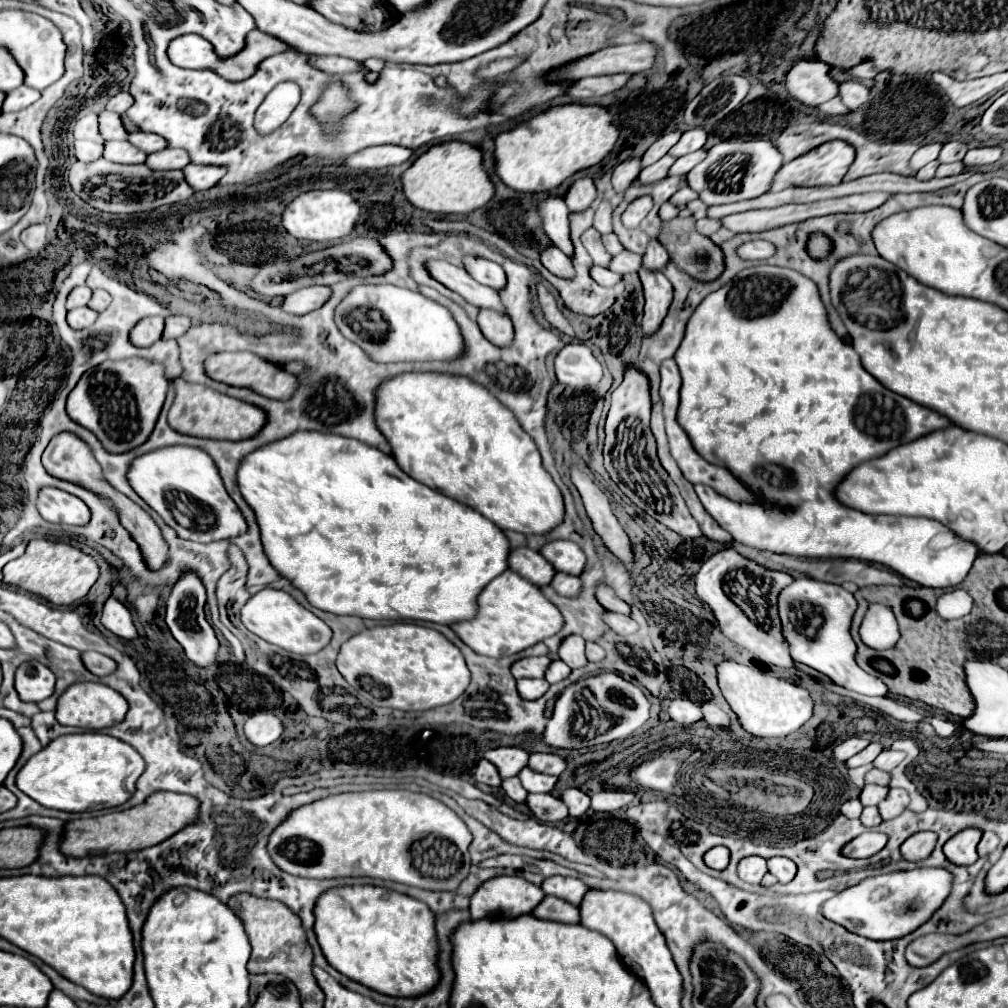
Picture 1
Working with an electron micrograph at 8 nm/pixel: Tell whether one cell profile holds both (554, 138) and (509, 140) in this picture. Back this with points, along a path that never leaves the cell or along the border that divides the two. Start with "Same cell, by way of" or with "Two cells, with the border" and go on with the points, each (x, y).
Same cell, by way of (531, 141)

